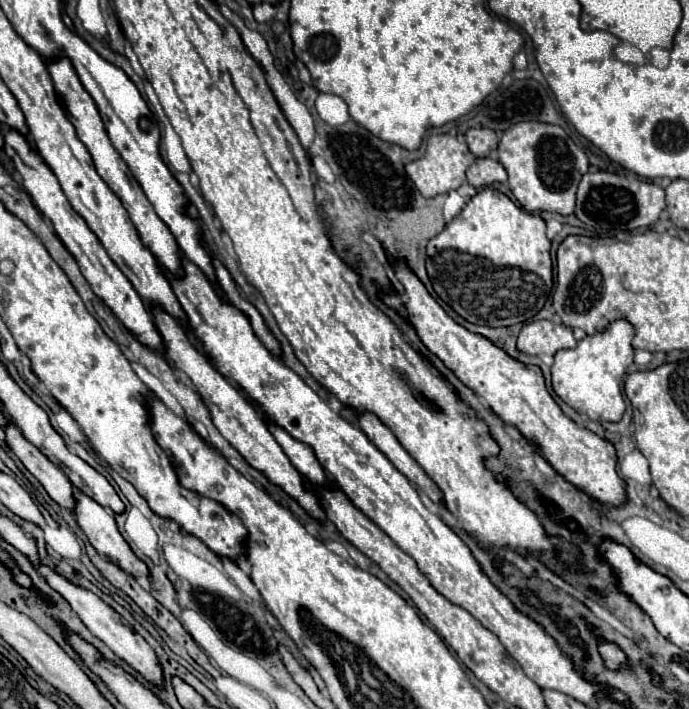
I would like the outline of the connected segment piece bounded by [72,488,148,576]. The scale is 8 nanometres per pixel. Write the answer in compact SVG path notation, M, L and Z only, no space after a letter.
M74 488L72 498L74 498L74 516L76 516L76 522L78 522L78 526L82 528L82 532L88 536L90 544L94 546L94 550L96 550L102 558L106 558L108 562L120 566L124 572L128 572L128 574L132 574L132 576L148 576L146 564L144 564L140 558L136 558L136 554L130 550L128 542L126 542L126 540L122 538L122 534L118 532L116 520L114 520L114 512L112 512L110 508L106 508L106 506L100 506L96 500L92 500L88 494L84 494L84 492L78 490L78 488Z

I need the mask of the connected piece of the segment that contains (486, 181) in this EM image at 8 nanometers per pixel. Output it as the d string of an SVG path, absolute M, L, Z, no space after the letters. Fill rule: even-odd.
M476 158L474 164L468 168L466 176L468 176L468 184L474 188L490 186L494 182L504 184L508 178L504 166L494 158Z

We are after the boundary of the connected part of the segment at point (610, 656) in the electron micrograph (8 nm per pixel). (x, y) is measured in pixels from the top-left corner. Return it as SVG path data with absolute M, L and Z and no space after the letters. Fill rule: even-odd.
M600 642L600 654L602 654L606 666L612 668L612 670L618 668L618 666L622 666L626 662L624 652L616 644L610 644L610 642Z

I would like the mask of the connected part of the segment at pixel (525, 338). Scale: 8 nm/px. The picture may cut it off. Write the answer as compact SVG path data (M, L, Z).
M536 320L526 324L518 336L518 350L524 354L540 356L540 354L556 354L562 348L574 348L576 340L572 330L554 324L550 320Z

